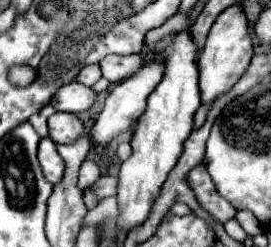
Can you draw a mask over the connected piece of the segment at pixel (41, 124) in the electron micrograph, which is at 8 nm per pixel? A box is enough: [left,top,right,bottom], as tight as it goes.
[29,105,55,137]

